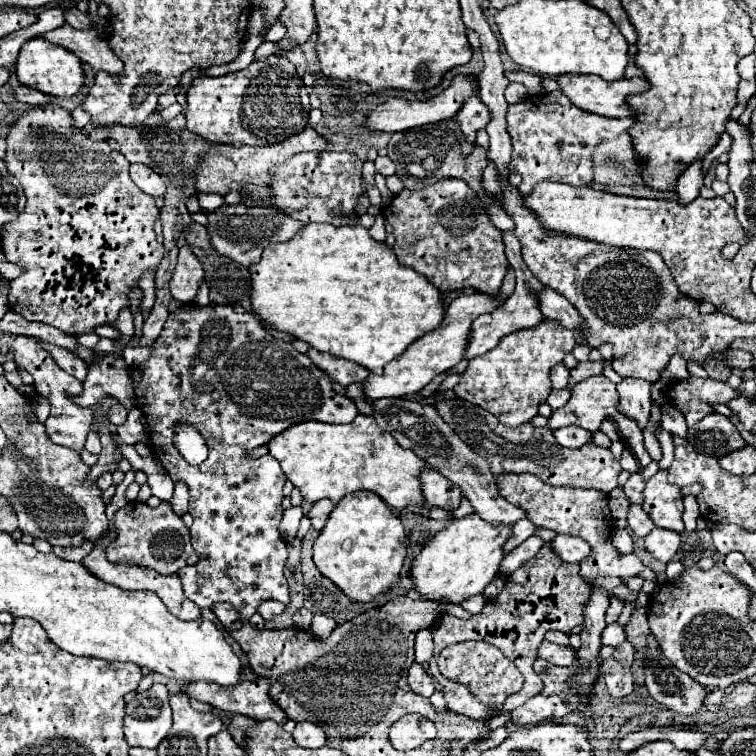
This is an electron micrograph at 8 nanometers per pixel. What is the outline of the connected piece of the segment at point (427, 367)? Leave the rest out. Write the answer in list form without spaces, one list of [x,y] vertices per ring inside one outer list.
[[[471,294],[471,296],[459,296],[455,298],[449,308],[445,310],[445,318],[437,326],[437,330],[423,334],[413,342],[401,356],[397,356],[389,366],[385,366],[383,374],[369,374],[369,378],[363,384],[363,394],[369,400],[381,400],[381,398],[403,398],[409,394],[417,394],[423,386],[427,386],[437,374],[443,374],[445,370],[453,368],[453,364],[463,360],[465,346],[469,342],[469,330],[477,316],[495,310],[499,306],[497,300],[493,300],[489,294]]]

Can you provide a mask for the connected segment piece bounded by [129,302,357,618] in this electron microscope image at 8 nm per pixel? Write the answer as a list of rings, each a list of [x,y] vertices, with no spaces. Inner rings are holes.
[[[197,302],[181,304],[165,320],[163,332],[155,340],[149,358],[143,360],[139,366],[133,366],[129,370],[129,374],[131,374],[133,390],[135,390],[135,406],[141,408],[141,412],[145,416],[145,422],[147,422],[147,428],[149,428],[149,438],[151,438],[151,450],[153,450],[155,458],[159,458],[159,462],[163,464],[163,468],[167,470],[167,474],[171,476],[173,482],[183,482],[189,488],[189,514],[193,516],[191,544],[193,544],[193,550],[199,554],[199,564],[195,564],[193,568],[183,568],[183,570],[177,572],[185,596],[191,602],[195,602],[199,608],[211,608],[217,602],[229,602],[229,604],[235,606],[235,610],[241,614],[241,618],[251,618],[251,614],[255,614],[257,606],[261,604],[261,600],[273,598],[273,600],[279,600],[281,604],[289,604],[291,602],[289,586],[287,586],[287,580],[283,576],[283,568],[285,568],[285,560],[287,560],[287,544],[285,544],[285,540],[279,534],[279,522],[281,522],[281,516],[283,516],[283,508],[281,508],[283,494],[281,494],[281,490],[283,490],[283,484],[285,484],[287,478],[285,478],[285,474],[283,474],[283,470],[281,470],[281,466],[279,466],[279,462],[275,458],[257,458],[255,460],[247,452],[251,448],[267,444],[267,438],[271,440],[273,436],[277,436],[279,432],[287,430],[289,426],[305,422],[305,420],[319,420],[319,422],[327,422],[327,424],[347,424],[349,420],[353,420],[357,416],[355,404],[349,398],[339,396],[337,392],[333,392],[331,382],[325,376],[325,372],[319,370],[305,354],[297,352],[291,344],[273,338],[265,330],[265,326],[251,312],[243,310],[241,306],[229,306],[229,304],[209,304],[209,306],[199,306]],[[177,422],[187,422],[187,424],[195,426],[199,430],[199,434],[205,438],[205,442],[209,446],[209,458],[203,464],[199,464],[199,466],[185,464],[181,454],[173,446],[173,430],[175,430]]]

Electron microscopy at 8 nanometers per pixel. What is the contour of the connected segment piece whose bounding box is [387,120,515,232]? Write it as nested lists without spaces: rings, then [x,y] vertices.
[[[445,120],[445,122],[437,122],[437,124],[429,124],[429,126],[419,126],[419,128],[413,128],[413,130],[403,130],[403,132],[393,134],[391,140],[389,140],[387,150],[389,150],[389,158],[397,166],[395,174],[399,178],[403,178],[403,184],[405,184],[407,190],[421,190],[425,186],[435,184],[441,178],[459,178],[459,180],[465,180],[469,184],[469,188],[475,190],[477,196],[483,200],[485,208],[489,210],[489,218],[491,218],[493,226],[497,230],[501,230],[501,232],[515,230],[515,222],[483,190],[481,176],[483,176],[483,170],[487,166],[485,150],[481,146],[475,146],[473,154],[469,158],[461,158],[457,154],[457,142],[461,142],[461,130],[457,130],[457,122]]]

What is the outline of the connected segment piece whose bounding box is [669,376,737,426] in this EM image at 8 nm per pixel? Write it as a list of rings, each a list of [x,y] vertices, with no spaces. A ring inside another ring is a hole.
[[[689,378],[669,388],[669,400],[685,414],[687,426],[695,426],[701,418],[713,412],[711,404],[727,404],[737,392],[727,382],[711,378]]]

